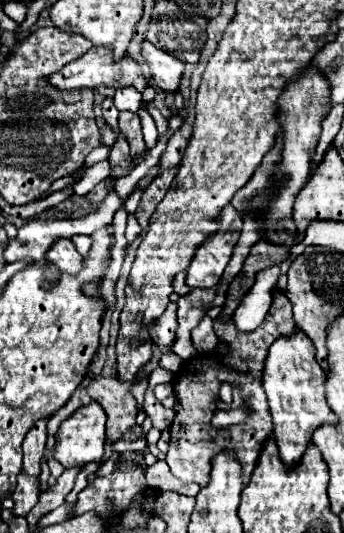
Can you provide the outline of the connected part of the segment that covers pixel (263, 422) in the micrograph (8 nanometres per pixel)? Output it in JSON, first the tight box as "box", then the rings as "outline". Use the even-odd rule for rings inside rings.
{"box":[166,288,296,486],"outline":[[[272,288],[272,306],[268,310],[268,316],[256,330],[240,332],[234,326],[232,318],[228,318],[226,322],[214,320],[214,332],[218,340],[228,346],[228,354],[218,354],[216,350],[198,354],[192,360],[186,360],[186,364],[174,378],[176,402],[172,410],[176,412],[176,416],[170,426],[172,438],[170,438],[170,450],[168,450],[166,462],[176,478],[180,478],[182,482],[196,482],[198,486],[206,486],[210,482],[212,458],[222,450],[232,450],[236,454],[236,460],[242,466],[244,486],[250,482],[250,474],[264,448],[264,442],[272,436],[270,408],[268,408],[268,400],[262,388],[264,360],[266,360],[270,344],[282,336],[284,338],[292,336],[294,330],[296,326],[292,322],[292,304],[288,302],[286,294],[280,292],[278,288]],[[222,382],[228,382],[240,390],[242,404],[250,410],[250,414],[246,416],[246,420],[242,420],[236,426],[214,428],[210,420],[214,412],[218,410],[216,402],[220,400],[218,392],[220,392]]]}

